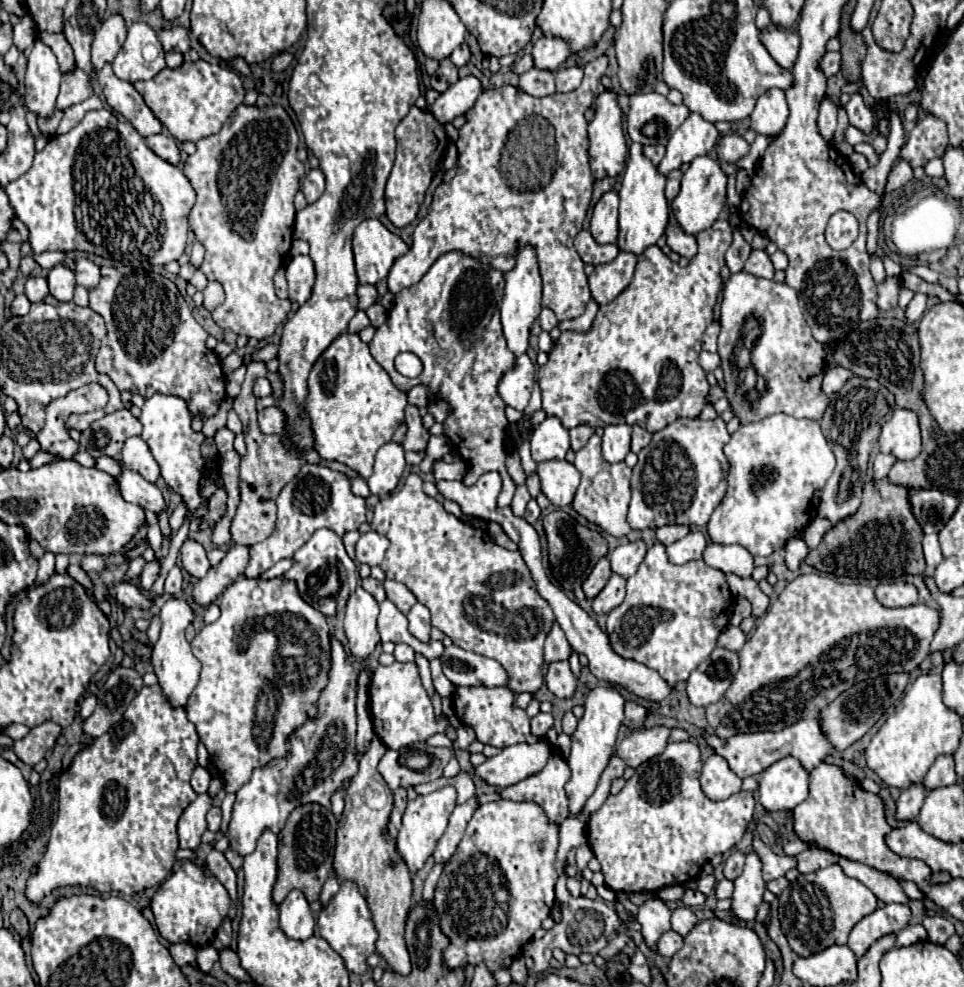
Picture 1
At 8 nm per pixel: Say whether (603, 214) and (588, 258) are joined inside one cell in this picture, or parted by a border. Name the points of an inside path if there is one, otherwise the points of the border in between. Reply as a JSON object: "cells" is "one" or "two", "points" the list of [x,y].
{"cells":"two","points":[[587,227],[591,231],[593,238],[599,244],[616,244]]}

